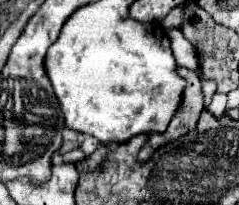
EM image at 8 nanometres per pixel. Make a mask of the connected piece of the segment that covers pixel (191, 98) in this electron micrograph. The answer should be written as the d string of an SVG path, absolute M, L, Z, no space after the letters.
M178 68L178 74L188 82L186 90L184 90L184 102L182 106L178 108L178 112L174 114L166 134L152 134L148 138L148 144L140 150L138 154L138 162L146 162L154 150L178 140L180 136L184 134L190 134L194 128L196 128L196 122L200 118L200 112L202 112L202 92L200 92L200 80L198 76L192 72L192 70L186 70L186 68Z

